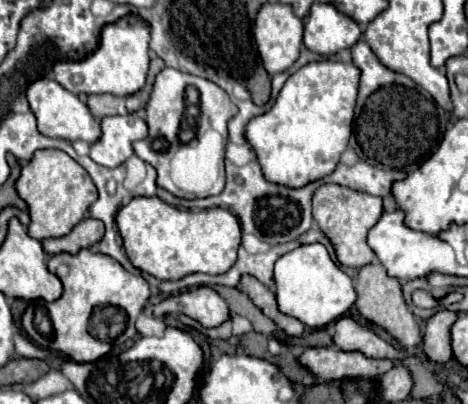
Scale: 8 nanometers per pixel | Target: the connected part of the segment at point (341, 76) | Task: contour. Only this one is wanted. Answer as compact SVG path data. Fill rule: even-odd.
M310 62L294 72L280 90L274 106L246 124L244 138L256 154L268 182L302 188L332 174L352 134L360 70L344 62Z

